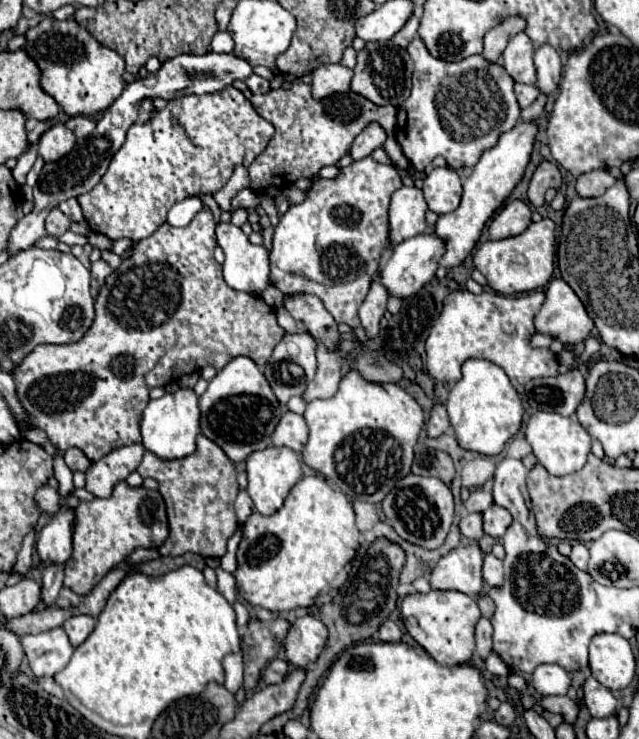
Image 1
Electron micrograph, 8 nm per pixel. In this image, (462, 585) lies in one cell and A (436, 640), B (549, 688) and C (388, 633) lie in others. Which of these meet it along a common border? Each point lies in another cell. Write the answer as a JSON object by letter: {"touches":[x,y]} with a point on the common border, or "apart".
{"A":{"touches":[455,590]},"B":"apart","C":"apart"}

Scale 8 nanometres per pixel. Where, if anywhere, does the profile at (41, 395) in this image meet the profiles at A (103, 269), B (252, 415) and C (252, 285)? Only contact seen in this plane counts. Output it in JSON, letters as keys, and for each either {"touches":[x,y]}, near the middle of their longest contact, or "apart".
{"A":{"touches":[104,282]},"B":{"touches":[239,356]},"C":{"touches":[235,288]}}

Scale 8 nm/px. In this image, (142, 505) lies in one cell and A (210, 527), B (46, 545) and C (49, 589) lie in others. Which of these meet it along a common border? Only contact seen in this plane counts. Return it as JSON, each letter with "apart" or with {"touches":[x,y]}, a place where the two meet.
{"A":{"touches":[166,517]},"B":{"touches":[71,537]},"C":{"touches":[63,576]}}

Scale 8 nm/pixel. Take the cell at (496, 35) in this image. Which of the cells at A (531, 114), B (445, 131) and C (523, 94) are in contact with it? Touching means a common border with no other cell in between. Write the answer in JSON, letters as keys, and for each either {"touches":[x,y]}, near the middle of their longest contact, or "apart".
{"A":"apart","B":{"touches":[488,60]},"C":"apart"}

